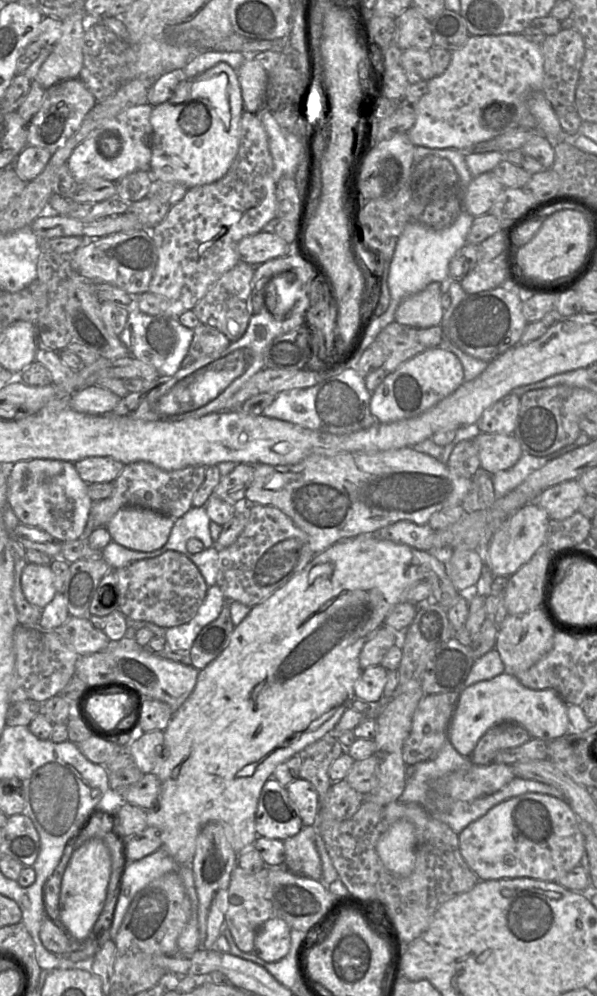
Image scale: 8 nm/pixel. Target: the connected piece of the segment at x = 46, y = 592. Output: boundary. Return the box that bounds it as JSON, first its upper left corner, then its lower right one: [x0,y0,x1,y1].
[21,563,55,609]

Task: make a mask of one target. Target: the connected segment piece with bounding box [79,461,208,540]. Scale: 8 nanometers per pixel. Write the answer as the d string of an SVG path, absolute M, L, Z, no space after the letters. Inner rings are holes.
M138 461L124 466L113 481L114 488L110 497L93 502L88 522L79 539L87 540L99 527L106 527L118 510L127 506L143 507L154 510L173 519L182 517L192 506L195 493L205 479L208 466L188 466L174 471L165 471L151 463Z

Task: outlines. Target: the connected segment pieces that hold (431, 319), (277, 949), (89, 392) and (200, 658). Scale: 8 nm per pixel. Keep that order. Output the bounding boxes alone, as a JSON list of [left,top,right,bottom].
[[395,282,444,328],[254,917,290,962],[70,385,122,415],[190,600,235,670]]

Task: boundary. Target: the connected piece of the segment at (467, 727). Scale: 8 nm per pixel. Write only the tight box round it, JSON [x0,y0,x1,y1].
[448,672,570,757]

